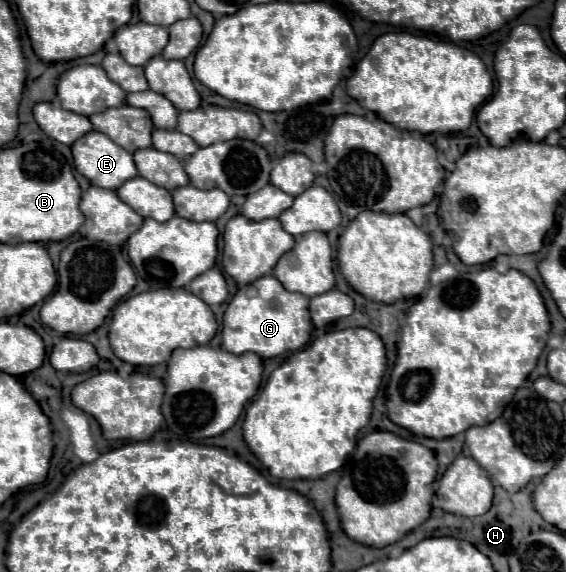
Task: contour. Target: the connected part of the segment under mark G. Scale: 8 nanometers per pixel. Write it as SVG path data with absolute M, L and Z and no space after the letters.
M262 276L230 300L222 322L222 348L232 354L254 352L262 360L294 352L310 342L312 320L308 312L308 296L288 292L272 276Z

